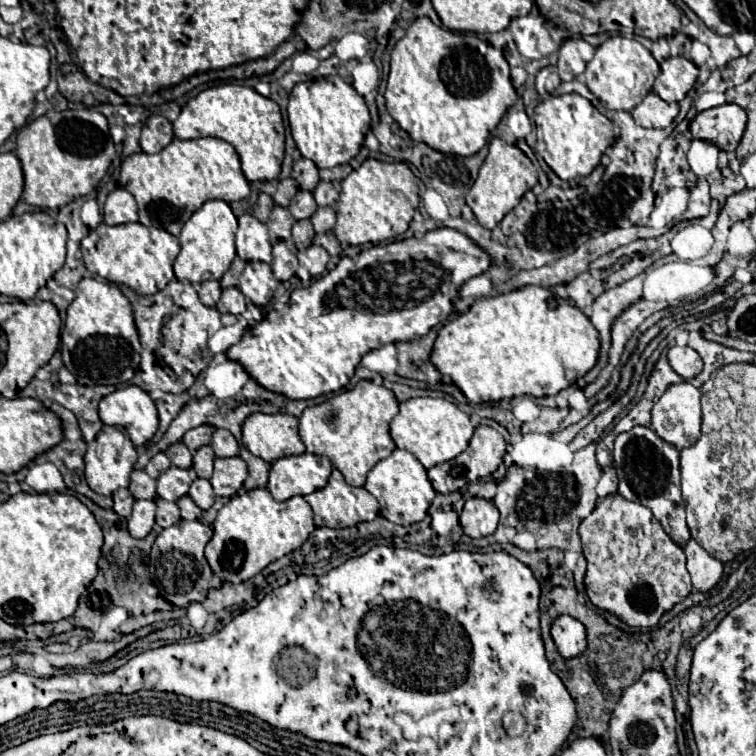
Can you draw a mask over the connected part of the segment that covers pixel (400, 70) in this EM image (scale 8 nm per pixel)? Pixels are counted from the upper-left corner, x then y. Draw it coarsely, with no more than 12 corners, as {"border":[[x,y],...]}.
{"border":[[423,16],[391,52],[387,112],[473,156],[517,102],[501,50]]}

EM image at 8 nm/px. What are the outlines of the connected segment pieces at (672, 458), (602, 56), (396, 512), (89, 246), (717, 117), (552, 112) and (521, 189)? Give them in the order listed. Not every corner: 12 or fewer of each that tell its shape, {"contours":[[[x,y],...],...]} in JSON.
{"contours":[[[651,428],[615,438],[617,492],[651,508],[679,546],[691,534],[679,450]],[[607,38],[587,88],[609,110],[633,110],[659,64],[633,38]],[[407,450],[367,474],[383,516],[421,522],[435,498],[423,464]],[[139,222],[99,224],[85,268],[155,294],[173,278],[179,240]],[[733,102],[699,112],[693,138],[735,150],[747,112]],[[579,94],[535,108],[534,151],[561,178],[587,176],[613,124]],[[501,138],[489,142],[469,208],[493,230],[537,184],[533,162]]]}

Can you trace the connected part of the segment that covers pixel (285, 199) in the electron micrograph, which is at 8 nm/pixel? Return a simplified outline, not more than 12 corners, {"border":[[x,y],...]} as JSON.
{"border":[[293,178],[279,180],[275,204],[289,206],[299,186]]}

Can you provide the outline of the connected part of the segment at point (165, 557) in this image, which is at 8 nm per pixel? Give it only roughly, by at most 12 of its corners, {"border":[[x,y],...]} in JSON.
{"border":[[181,520],[155,538],[149,574],[167,602],[207,598],[213,536]]}

